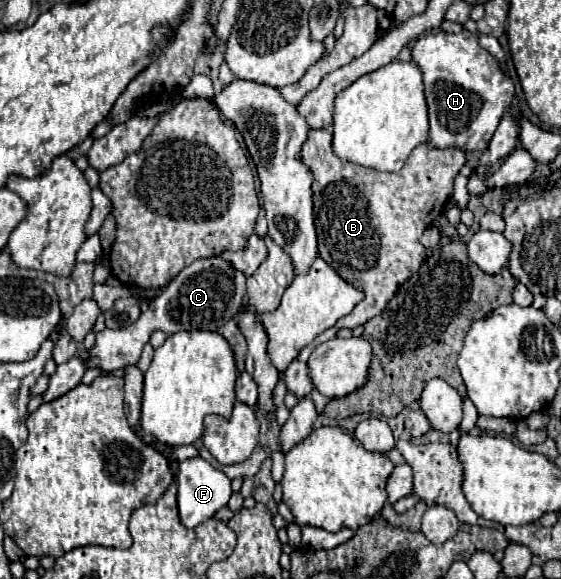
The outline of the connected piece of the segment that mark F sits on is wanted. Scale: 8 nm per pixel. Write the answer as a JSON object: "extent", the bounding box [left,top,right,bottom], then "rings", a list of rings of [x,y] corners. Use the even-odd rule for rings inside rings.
{"extent":[177,457,231,527],"rings":[[[201,457],[185,459],[179,463],[179,473],[177,473],[177,509],[179,509],[179,519],[185,527],[197,527],[199,523],[211,519],[221,507],[227,505],[231,497],[231,481],[227,479],[225,473],[217,471],[211,467]]]}

